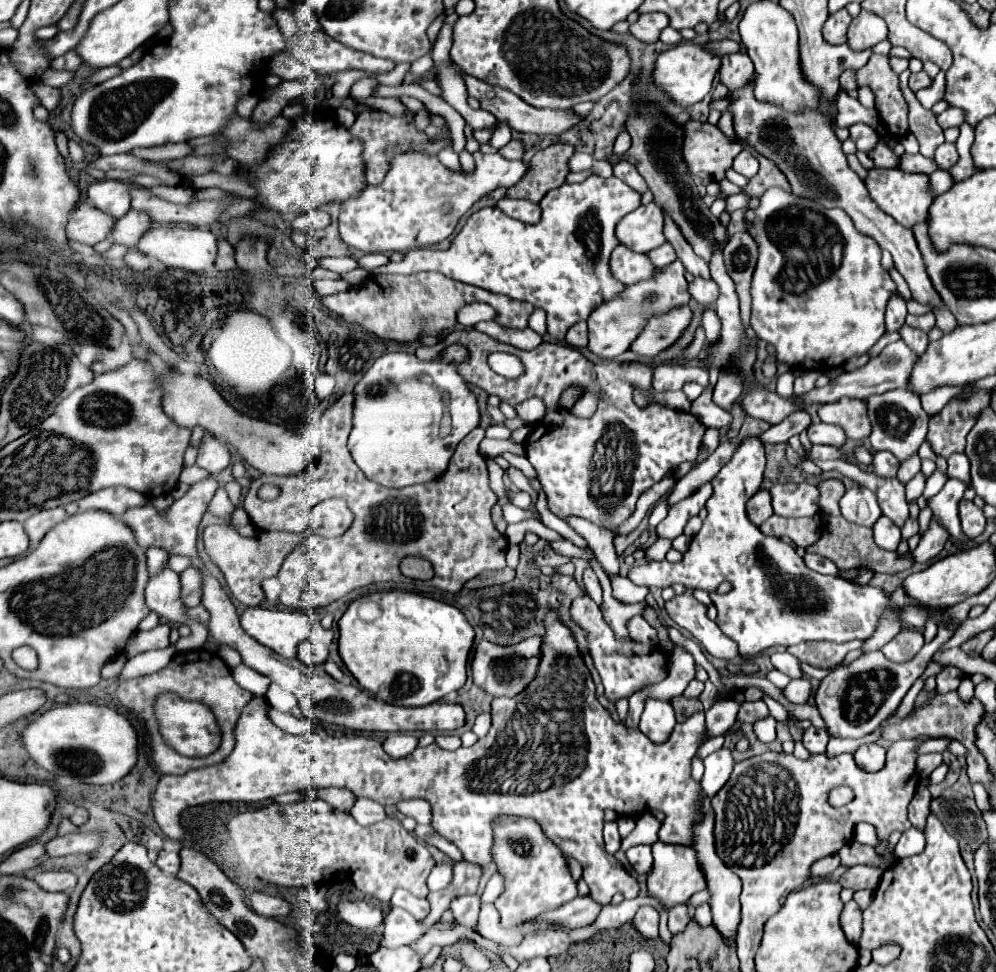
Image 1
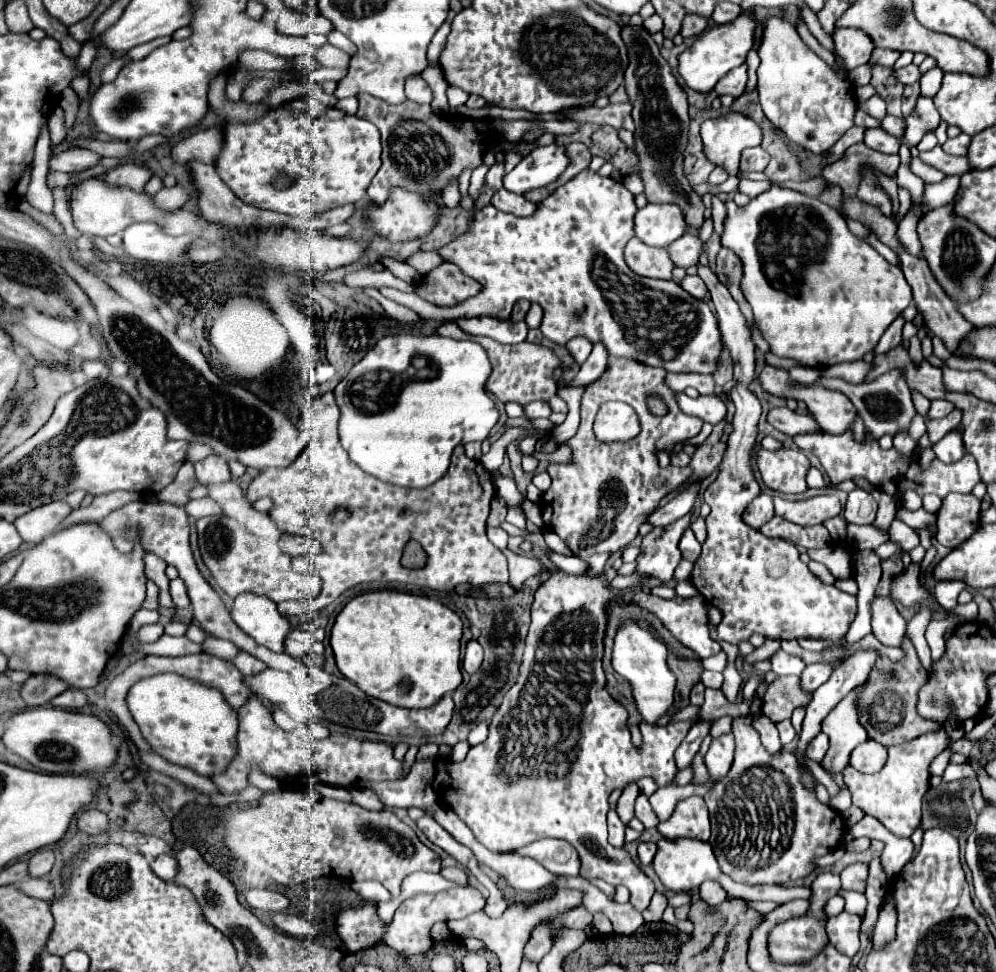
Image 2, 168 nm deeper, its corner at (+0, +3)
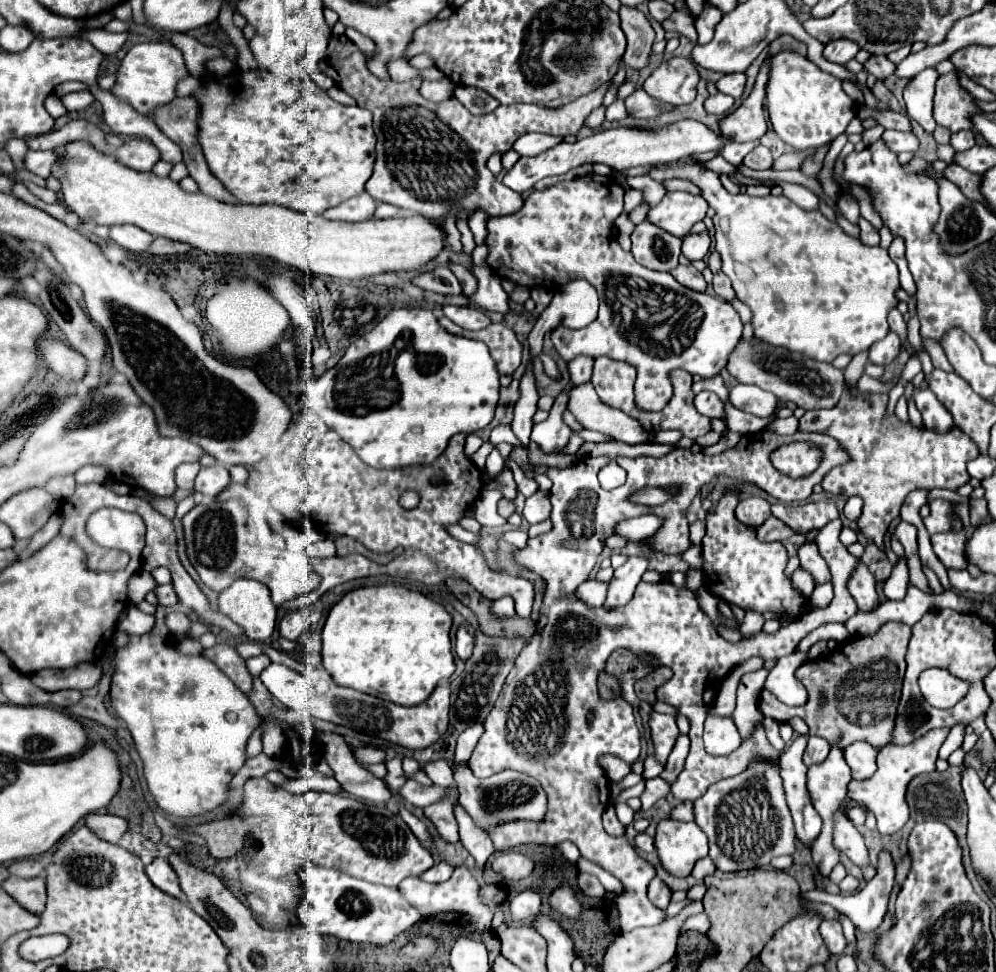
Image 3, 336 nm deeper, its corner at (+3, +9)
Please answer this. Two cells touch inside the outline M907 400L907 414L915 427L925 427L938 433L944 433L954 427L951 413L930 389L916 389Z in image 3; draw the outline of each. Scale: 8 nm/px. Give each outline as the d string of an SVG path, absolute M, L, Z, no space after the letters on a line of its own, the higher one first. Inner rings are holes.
M916 389L913 392L913 398L917 409L921 411L923 425L926 429L944 433L954 427L951 413L939 401L937 395L933 394L933 391L930 391L930 389L926 391Z
M911 395L910 398L908 398L907 400L907 414L909 416L910 421L915 425L915 427L925 427L923 425L923 419L920 413L921 411L917 409L913 395Z

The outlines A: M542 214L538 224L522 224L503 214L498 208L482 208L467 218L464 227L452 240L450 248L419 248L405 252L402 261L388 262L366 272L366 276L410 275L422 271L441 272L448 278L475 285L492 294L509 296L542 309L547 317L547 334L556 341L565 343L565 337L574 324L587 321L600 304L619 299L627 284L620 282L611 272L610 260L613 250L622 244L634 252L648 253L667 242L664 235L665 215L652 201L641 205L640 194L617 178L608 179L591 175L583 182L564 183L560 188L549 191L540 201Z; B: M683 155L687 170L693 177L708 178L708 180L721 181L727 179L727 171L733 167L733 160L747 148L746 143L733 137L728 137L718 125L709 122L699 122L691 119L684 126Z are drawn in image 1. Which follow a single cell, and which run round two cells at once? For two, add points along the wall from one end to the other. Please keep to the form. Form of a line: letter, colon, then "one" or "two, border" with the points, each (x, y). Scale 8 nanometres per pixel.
A: two, border (641, 205), (630, 211), (615, 226), (615, 235), (620, 243)
B: one

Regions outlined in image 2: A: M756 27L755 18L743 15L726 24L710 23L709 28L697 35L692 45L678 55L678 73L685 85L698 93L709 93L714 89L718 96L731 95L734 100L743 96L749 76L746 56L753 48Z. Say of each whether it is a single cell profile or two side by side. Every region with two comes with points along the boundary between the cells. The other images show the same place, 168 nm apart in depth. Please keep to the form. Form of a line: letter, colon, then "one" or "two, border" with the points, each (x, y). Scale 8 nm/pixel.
A: two, border (745, 62), (728, 70), (715, 83), (714, 88)

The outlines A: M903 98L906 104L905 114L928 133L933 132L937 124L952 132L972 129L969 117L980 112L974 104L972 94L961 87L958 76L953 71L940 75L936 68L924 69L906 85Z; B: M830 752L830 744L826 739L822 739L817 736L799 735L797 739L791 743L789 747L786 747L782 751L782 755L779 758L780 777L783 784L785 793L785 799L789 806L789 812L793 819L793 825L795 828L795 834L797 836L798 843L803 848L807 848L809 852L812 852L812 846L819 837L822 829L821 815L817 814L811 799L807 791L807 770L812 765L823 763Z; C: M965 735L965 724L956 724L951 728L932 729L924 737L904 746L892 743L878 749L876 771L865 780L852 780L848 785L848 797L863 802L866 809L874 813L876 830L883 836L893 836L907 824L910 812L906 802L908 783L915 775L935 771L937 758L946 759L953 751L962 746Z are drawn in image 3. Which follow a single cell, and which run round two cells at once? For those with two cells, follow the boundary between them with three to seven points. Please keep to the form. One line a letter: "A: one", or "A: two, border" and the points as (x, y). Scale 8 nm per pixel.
A: two, border (940, 75), (936, 80), (933, 95), (933, 118), (938, 123)
B: two, border (809, 735), (802, 753), (802, 762), (807, 767)
C: two, border (949, 728), (937, 751), (938, 757)

